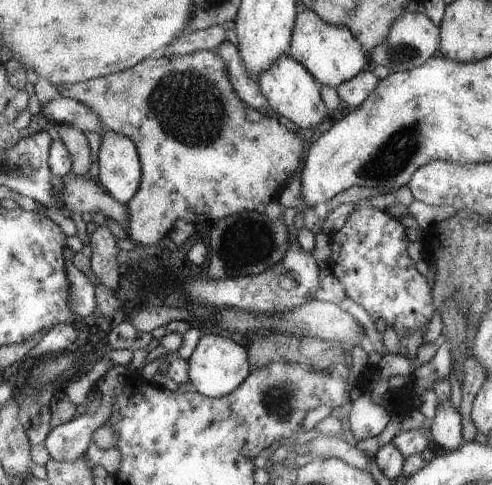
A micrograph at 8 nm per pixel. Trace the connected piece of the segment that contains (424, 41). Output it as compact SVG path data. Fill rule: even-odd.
M420 8L406 11L391 28L387 40L370 53L369 59L375 65L389 68L391 73L400 73L425 64L431 57L440 54L441 25L437 26Z

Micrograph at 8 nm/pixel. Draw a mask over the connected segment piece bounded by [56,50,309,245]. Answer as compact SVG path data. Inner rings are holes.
M200 50L199 52L193 52L193 54L185 54L185 56L177 53L177 56L173 56L173 58L169 58L169 56L163 58L161 55L160 57L155 56L147 58L147 60L140 62L137 66L123 72L77 84L56 84L56 88L61 96L79 100L79 102L83 102L83 104L87 104L87 106L91 106L95 110L99 120L101 120L101 132L99 133L101 136L105 136L107 132L119 132L119 134L129 136L136 144L140 153L143 179L141 180L139 192L127 204L129 214L131 214L128 225L129 235L135 241L143 245L157 244L164 236L168 236L177 220L191 222L196 227L199 227L199 224L205 222L205 220L215 224L217 220L223 220L227 216L233 216L233 214L239 214L239 212L245 210L263 214L267 204L277 200L277 194L280 192L285 180L293 176L293 173L297 172L299 168L302 168L304 164L303 146L305 146L305 142L307 143L309 134L303 129L291 126L291 124L288 124L288 122L276 115L266 114L266 118L251 122L247 118L248 105L237 96L231 84L233 82L231 82L231 76L229 76L225 60L219 54L215 54L213 50Z

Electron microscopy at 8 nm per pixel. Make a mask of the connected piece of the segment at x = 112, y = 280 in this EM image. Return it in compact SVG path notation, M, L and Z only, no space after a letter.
M107 226L95 227L88 241L92 249L91 268L102 285L114 293L119 290L119 284L121 284L121 268L119 268L121 250Z

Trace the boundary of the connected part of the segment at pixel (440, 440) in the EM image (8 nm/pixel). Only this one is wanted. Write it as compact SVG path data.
M451 398L439 400L431 426L432 438L446 452L455 452L467 442L463 440L463 418Z

